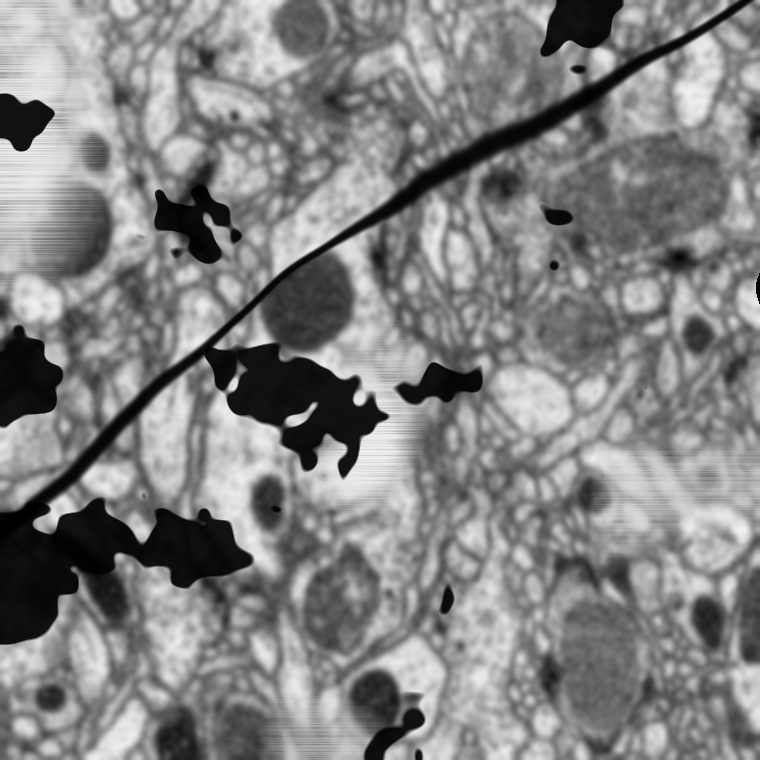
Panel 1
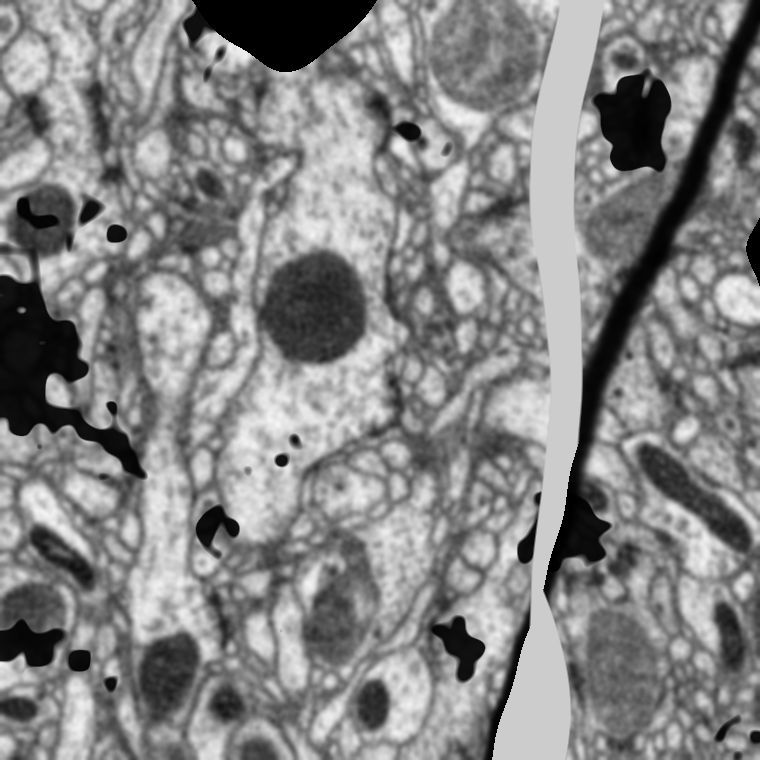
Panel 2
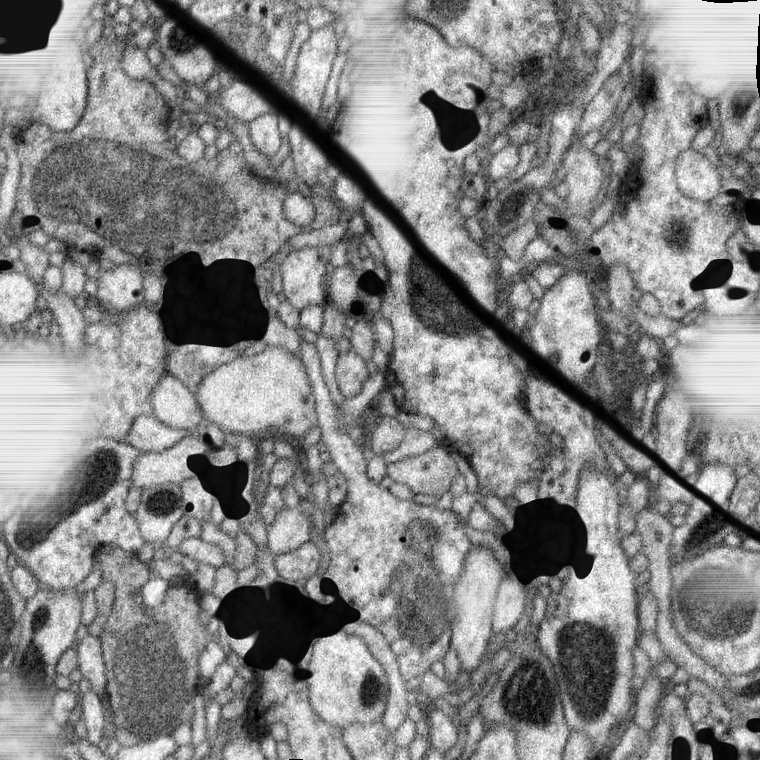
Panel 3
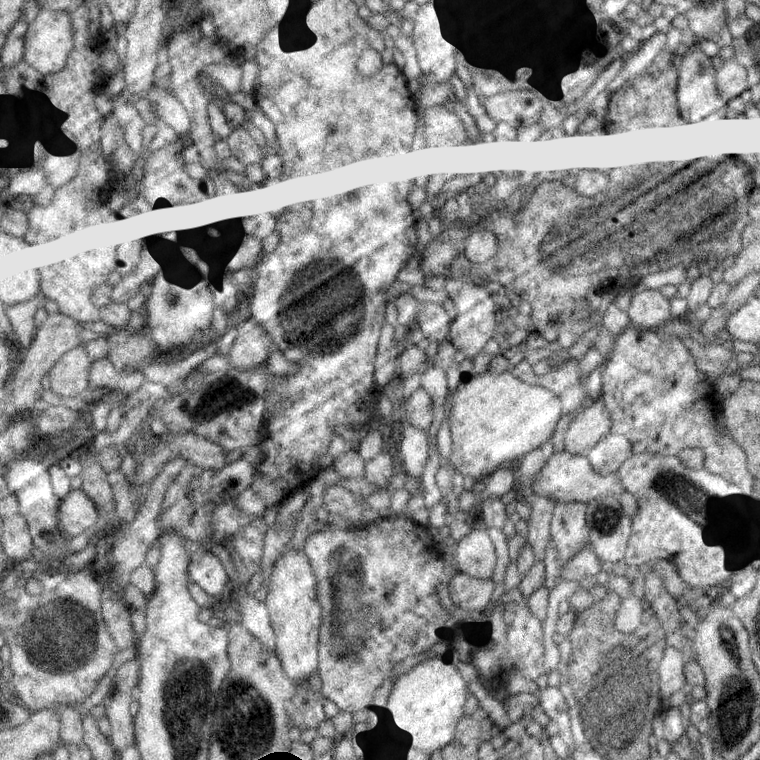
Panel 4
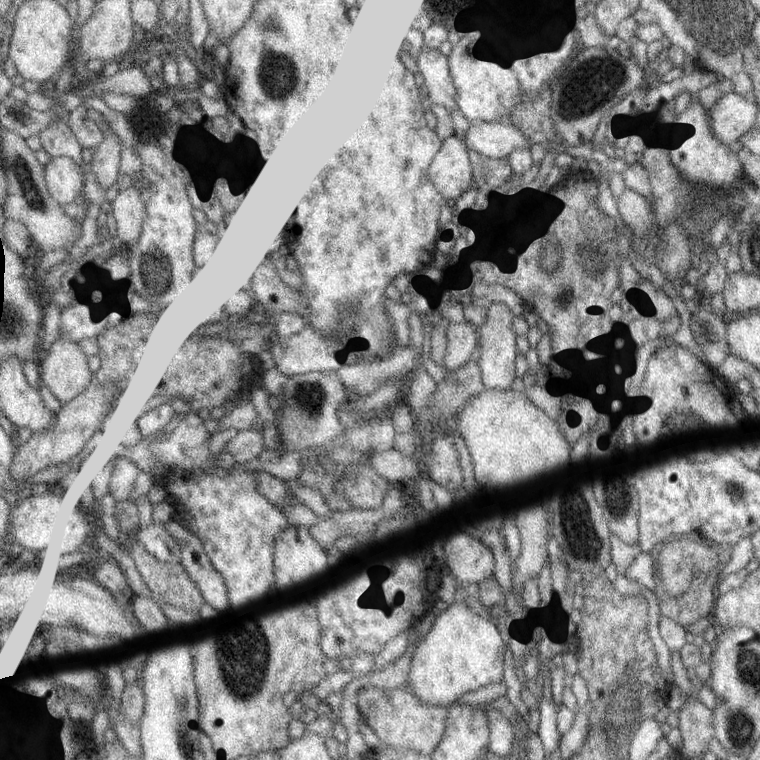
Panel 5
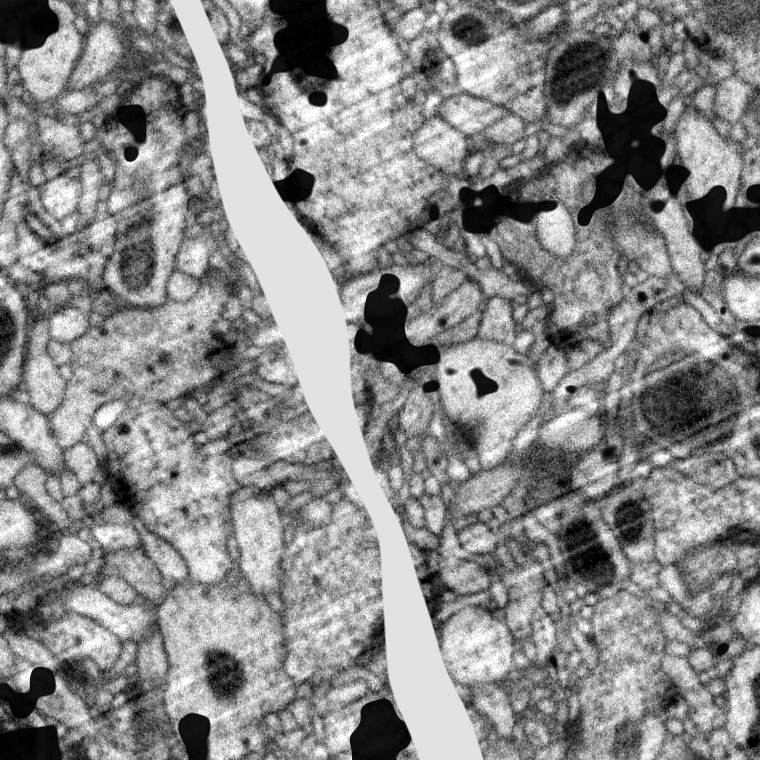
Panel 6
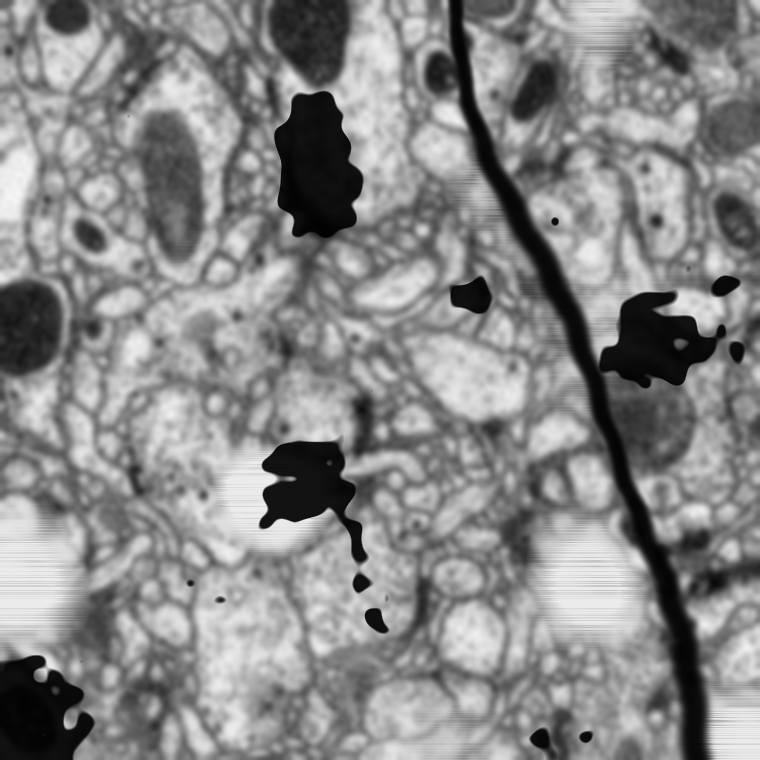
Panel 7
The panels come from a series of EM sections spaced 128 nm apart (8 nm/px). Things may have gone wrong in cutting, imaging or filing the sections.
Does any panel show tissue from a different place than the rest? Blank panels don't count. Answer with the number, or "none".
none

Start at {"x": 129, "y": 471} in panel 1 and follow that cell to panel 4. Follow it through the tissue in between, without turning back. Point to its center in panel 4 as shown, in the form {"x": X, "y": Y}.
{"x": 78, "y": 512}

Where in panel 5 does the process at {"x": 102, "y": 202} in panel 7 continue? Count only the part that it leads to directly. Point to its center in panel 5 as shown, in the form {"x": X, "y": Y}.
{"x": 65, "y": 177}

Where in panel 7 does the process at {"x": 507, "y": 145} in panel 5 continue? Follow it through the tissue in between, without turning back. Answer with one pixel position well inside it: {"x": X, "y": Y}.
{"x": 456, "y": 116}

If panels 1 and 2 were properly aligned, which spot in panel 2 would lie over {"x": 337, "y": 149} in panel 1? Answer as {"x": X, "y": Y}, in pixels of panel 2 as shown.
{"x": 309, "y": 135}

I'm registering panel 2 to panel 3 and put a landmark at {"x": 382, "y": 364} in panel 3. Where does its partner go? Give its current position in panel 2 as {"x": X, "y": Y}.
{"x": 395, "y": 384}

